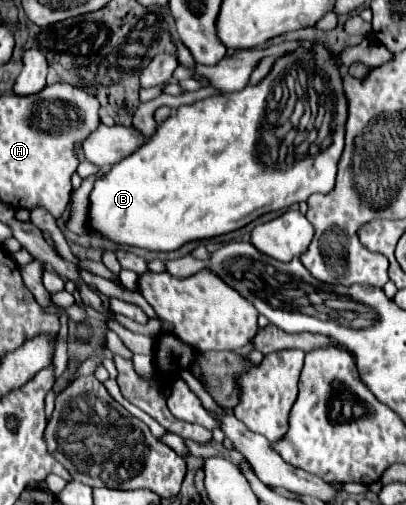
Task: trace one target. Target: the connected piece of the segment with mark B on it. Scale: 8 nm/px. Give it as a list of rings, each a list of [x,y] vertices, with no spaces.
[[[316,44],[316,52],[306,52],[304,48],[300,48],[294,54],[278,58],[272,72],[258,86],[248,84],[240,92],[212,96],[212,98],[194,102],[190,106],[180,106],[178,110],[174,110],[172,116],[160,124],[156,134],[144,146],[140,146],[134,154],[130,154],[128,158],[114,164],[110,168],[110,172],[106,172],[104,176],[100,176],[94,182],[94,190],[90,192],[90,206],[88,206],[88,230],[98,234],[100,238],[112,240],[122,246],[136,246],[136,248],[144,248],[144,250],[152,250],[152,252],[172,252],[172,250],[178,250],[180,246],[184,246],[186,242],[214,238],[214,236],[222,236],[226,232],[238,230],[238,228],[254,222],[256,218],[260,218],[266,212],[284,210],[284,208],[290,208],[292,204],[304,202],[314,192],[328,194],[334,188],[336,164],[342,154],[342,148],[344,148],[344,122],[348,116],[346,96],[342,92],[342,78],[340,78],[334,58],[330,58],[330,56],[332,54],[326,48],[322,48],[320,44]]]

